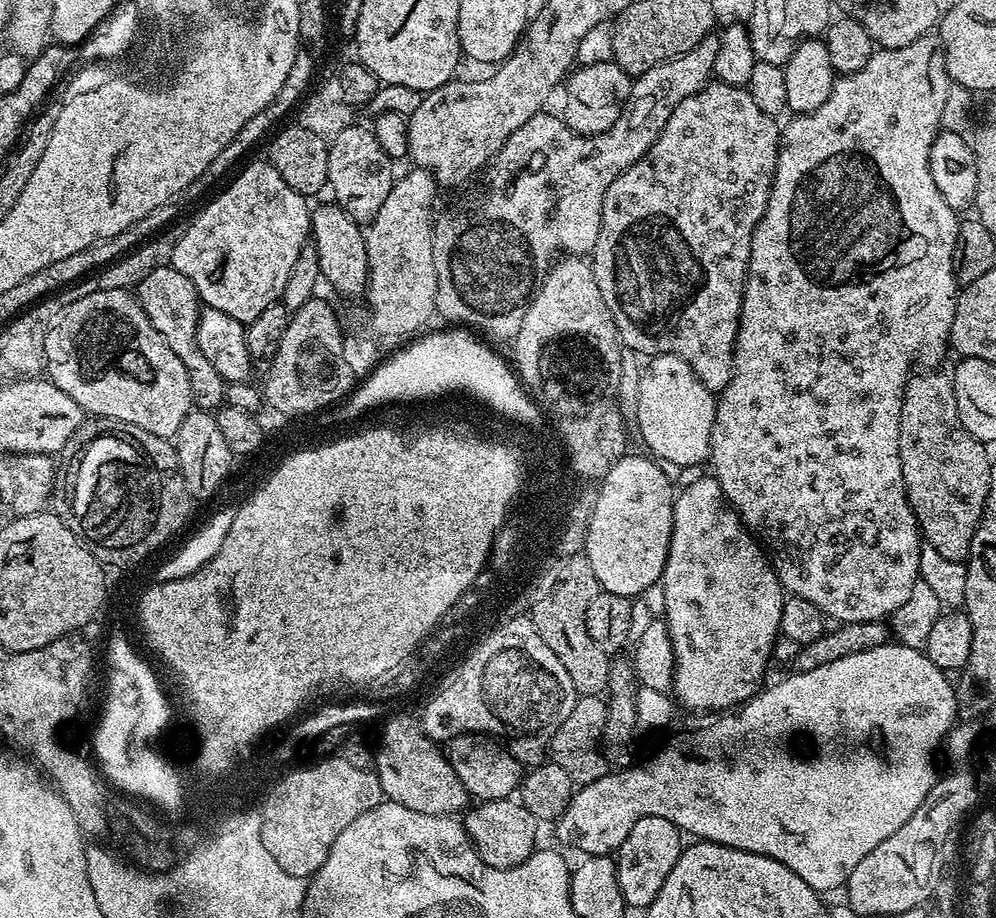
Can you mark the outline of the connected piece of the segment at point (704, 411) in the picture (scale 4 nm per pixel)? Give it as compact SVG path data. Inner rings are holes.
M661 354L647 363L636 388L636 424L647 451L665 465L676 464L677 469L704 464L710 456L708 435L716 417L717 397L680 356Z

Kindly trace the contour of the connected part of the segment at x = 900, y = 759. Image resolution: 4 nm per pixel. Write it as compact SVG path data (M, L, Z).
M899 642L879 644L870 650L862 650L858 654L850 654L846 658L838 658L838 662L830 662L826 666L818 666L818 670L805 672L793 671L792 676L777 682L773 688L765 687L756 693L747 704L729 711L728 724L716 720L697 732L688 732L681 744L668 744L660 748L645 764L637 763L623 770L609 771L608 775L598 778L594 782L577 787L572 794L572 800L566 810L555 821L556 832L568 844L573 844L580 854L589 856L606 856L615 853L620 843L630 834L630 826L638 822L640 816L657 816L674 822L677 828L688 832L692 838L703 838L713 844L721 844L727 848L749 850L754 854L762 854L782 862L802 882L810 885L814 891L827 894L831 888L847 885L848 876L894 830L906 826L906 822L918 810L923 800L930 793L931 787L938 783L936 764L932 755L941 747L949 729L958 720L958 705L956 703L956 689L953 681L948 681L945 669L934 666L930 658L921 649L911 648Z

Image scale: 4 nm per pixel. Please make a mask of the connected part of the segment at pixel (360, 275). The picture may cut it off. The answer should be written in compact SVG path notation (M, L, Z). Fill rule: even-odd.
M335 202L324 204L312 212L310 240L317 250L323 283L328 283L334 291L341 292L344 296L363 297L368 287L368 255L364 237L361 225L350 219Z

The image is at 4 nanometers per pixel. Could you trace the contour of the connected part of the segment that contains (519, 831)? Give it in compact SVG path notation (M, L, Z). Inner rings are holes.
M505 798L486 800L475 806L469 807L463 813L462 823L465 832L472 839L476 853L482 858L482 862L486 862L486 866L513 868L526 862L526 858L530 858L533 852L537 851L536 827L538 827L538 821L522 802Z

